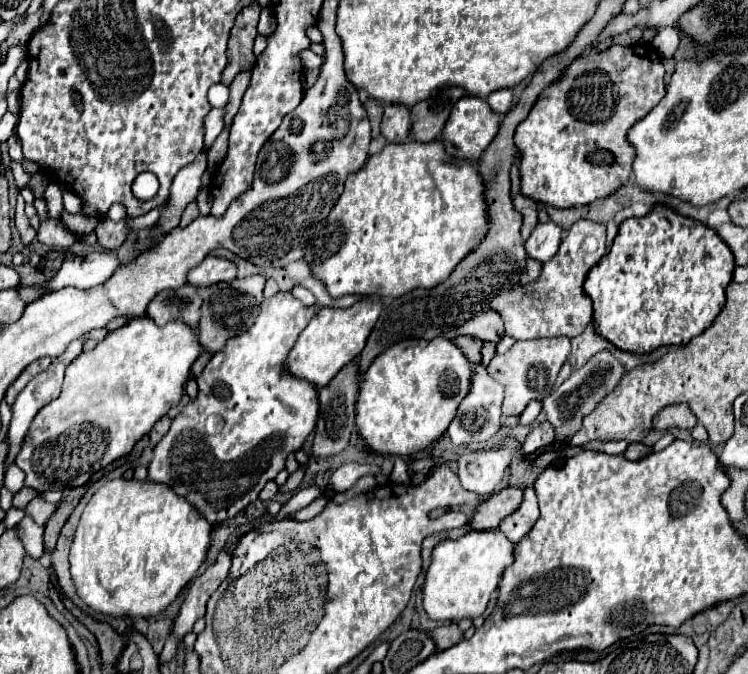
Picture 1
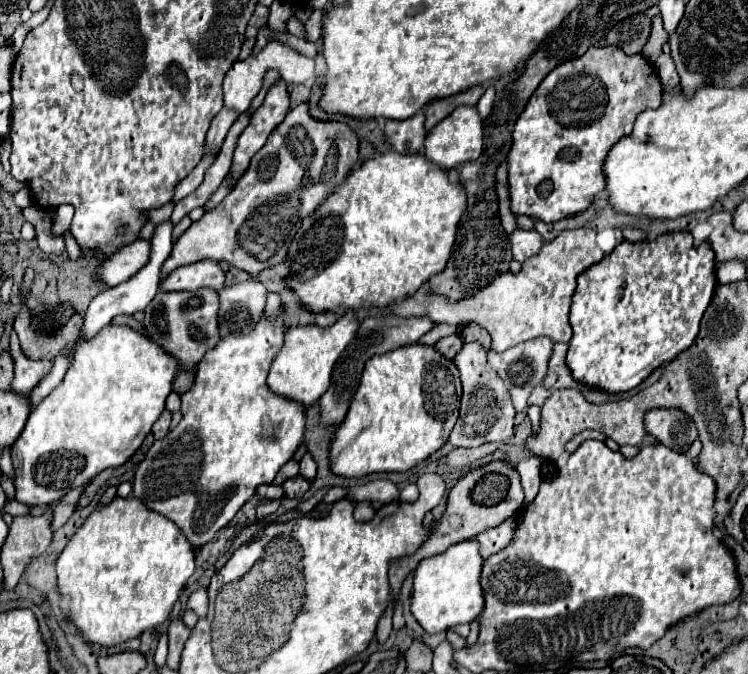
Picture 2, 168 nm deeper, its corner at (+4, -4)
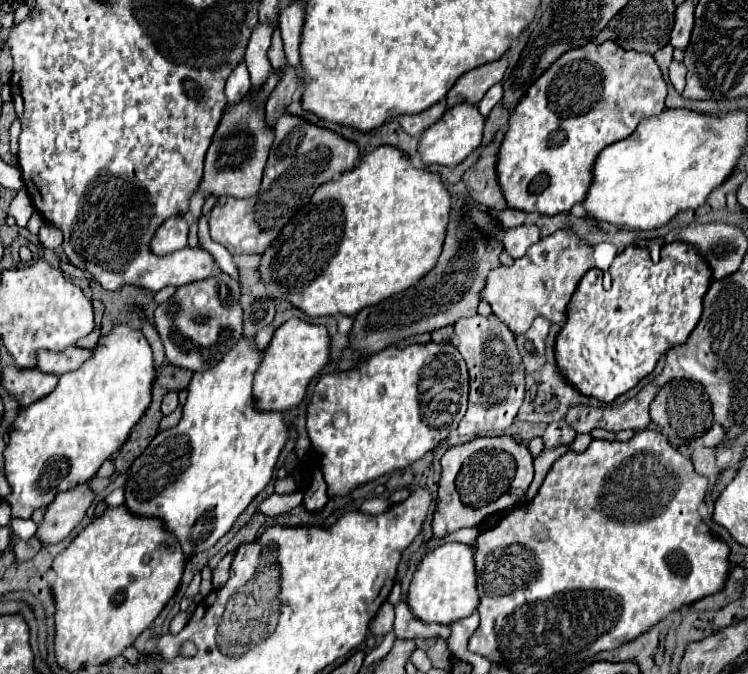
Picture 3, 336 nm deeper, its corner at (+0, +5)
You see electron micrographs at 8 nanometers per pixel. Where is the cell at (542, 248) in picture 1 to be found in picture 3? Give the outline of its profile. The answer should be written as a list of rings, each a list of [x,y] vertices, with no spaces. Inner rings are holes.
[[[521,224],[505,232],[503,246],[513,258],[521,258],[533,244],[539,242],[539,238],[541,238],[541,232],[535,224]]]

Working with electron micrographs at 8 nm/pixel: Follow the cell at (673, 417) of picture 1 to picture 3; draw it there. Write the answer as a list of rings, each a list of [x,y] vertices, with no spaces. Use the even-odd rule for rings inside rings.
[[[669,382],[663,386],[657,396],[651,402],[651,420],[661,426],[663,434],[667,434],[669,442],[675,448],[681,448],[683,444],[689,444],[693,438],[701,438],[713,424],[711,418],[711,406],[707,404],[707,396],[703,394],[703,388],[695,382]]]

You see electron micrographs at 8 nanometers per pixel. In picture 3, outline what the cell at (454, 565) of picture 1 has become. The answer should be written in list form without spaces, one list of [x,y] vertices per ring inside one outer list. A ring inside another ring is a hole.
[[[447,542],[429,552],[411,578],[407,604],[413,616],[427,624],[453,624],[455,620],[471,616],[479,608],[473,548],[459,542]]]

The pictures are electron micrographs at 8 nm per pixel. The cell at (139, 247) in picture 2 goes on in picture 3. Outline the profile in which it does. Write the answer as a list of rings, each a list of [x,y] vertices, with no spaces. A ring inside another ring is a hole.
[[[179,216],[167,218],[149,242],[149,250],[155,256],[171,254],[175,250],[181,250],[183,246],[187,246],[187,220]]]

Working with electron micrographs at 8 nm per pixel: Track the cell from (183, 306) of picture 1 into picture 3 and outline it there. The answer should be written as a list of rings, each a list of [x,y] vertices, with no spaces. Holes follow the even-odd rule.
[[[221,272],[217,276],[191,282],[177,288],[177,292],[163,304],[155,308],[155,326],[161,336],[165,356],[173,366],[205,372],[231,350],[231,346],[243,336],[241,310],[239,310],[241,288],[237,280]]]

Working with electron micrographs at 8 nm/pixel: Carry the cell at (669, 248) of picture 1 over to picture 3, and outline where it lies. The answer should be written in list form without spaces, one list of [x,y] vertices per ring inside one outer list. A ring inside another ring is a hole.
[[[663,244],[657,262],[651,260],[651,252],[647,248],[625,248],[615,256],[613,264],[607,270],[591,268],[579,280],[575,298],[567,308],[567,322],[555,342],[557,366],[561,368],[565,378],[569,378],[569,382],[583,394],[595,396],[603,402],[615,400],[617,396],[631,390],[641,378],[645,378],[669,348],[683,344],[691,336],[701,318],[703,296],[709,284],[711,268],[693,244]]]

